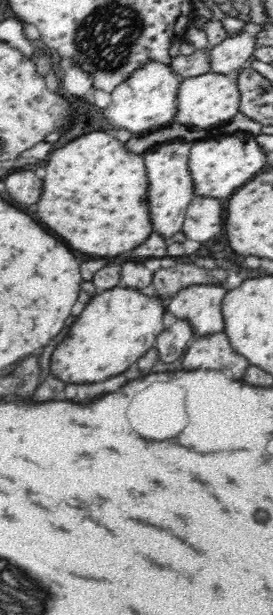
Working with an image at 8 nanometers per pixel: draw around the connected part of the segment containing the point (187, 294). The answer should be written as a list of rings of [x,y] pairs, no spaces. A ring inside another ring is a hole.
[[[194,284],[178,291],[165,311],[188,320],[194,338],[218,333],[225,329],[221,308],[226,292],[220,285]]]

